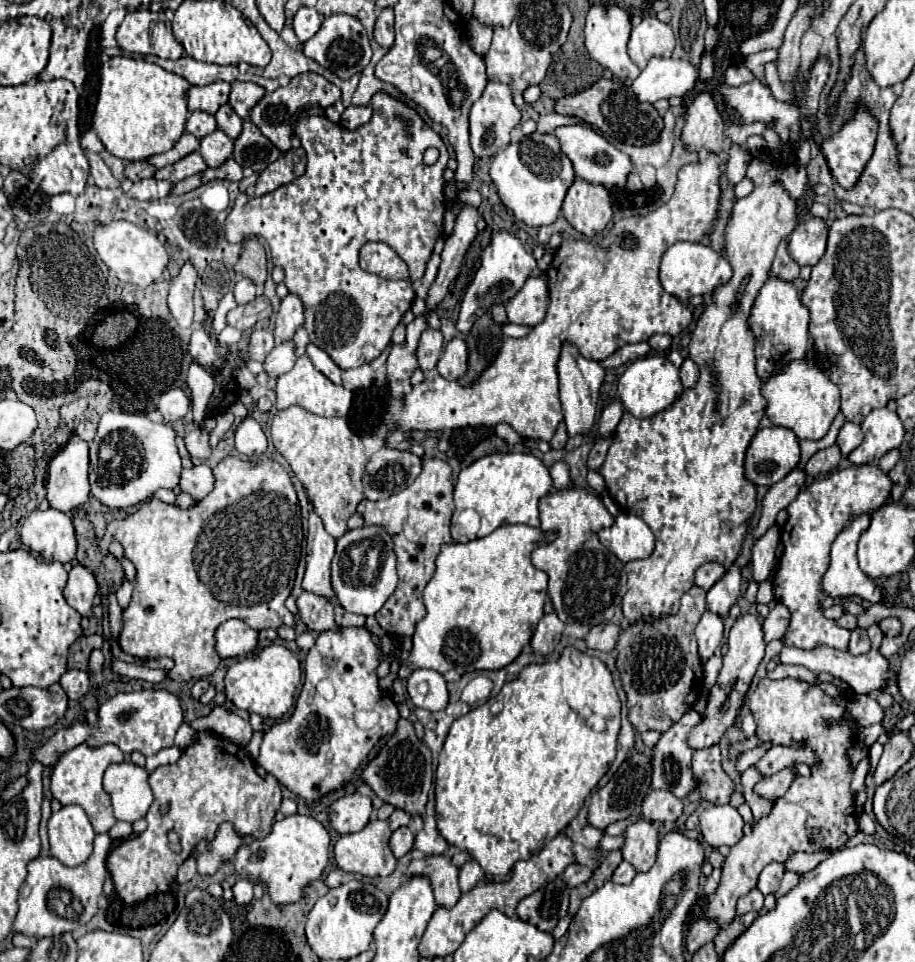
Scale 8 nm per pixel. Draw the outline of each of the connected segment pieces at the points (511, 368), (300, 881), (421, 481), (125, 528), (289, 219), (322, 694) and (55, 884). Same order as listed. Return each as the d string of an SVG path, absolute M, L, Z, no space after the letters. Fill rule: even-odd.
M707 154L707 158L705 158L703 162L689 164L689 166L683 166L683 168L679 170L679 180L677 180L675 194L673 194L673 198L671 198L667 204L663 204L663 206L657 208L655 212L649 212L647 216L631 216L631 218L623 218L623 220L615 222L615 226L611 228L611 232L605 236L603 242L591 244L591 242L585 242L585 240L573 240L573 238L569 238L569 236L563 236L563 244L561 244L561 248L555 252L553 262L551 262L551 268L547 270L551 304L549 304L549 308L547 308L545 320L539 322L535 328L531 328L531 332L529 332L525 338L505 338L505 340L503 340L503 346L501 346L501 350L499 350L499 354L497 354L497 358L481 372L481 376L479 376L473 384L461 386L459 382L449 382L449 380L445 380L443 376L437 376L437 378L433 378L433 380L423 380L421 384L413 386L411 392L405 394L403 398L391 398L389 404L387 404L387 410L385 410L385 416L383 416L381 424L373 430L373 436L385 438L385 436L391 434L391 432L397 432L397 430L401 430L401 432L411 432L411 430L415 430L415 428L417 428L417 430L431 430L431 432L445 430L445 428L467 428L467 426L487 426L487 428L493 428L493 426L497 426L499 422L505 422L505 424L513 426L513 430L515 430L521 438L531 438L531 440L545 440L545 442L549 442L549 440L553 438L555 430L557 430L557 424L563 420L561 404L559 404L559 380L557 380L557 360L559 360L559 348L561 348L563 340L567 340L567 342L577 342L577 348L583 357L599 362L603 360L603 358L611 356L617 348L621 348L621 346L625 346L625 344L635 344L635 342L647 340L647 338L653 336L653 334L677 336L679 332L683 332L683 330L689 326L689 322L691 322L691 318L693 318L691 312L689 312L677 298L673 298L671 294L667 294L667 292L663 290L661 282L659 282L659 262L661 262L661 256L665 254L665 250L667 250L669 246L673 246L675 242L681 242L681 240L697 240L697 242L699 242L705 234L711 232L711 228L713 228L713 224L715 224L715 220L717 220L717 206L719 206L719 192L721 192L721 188L719 188L719 174L721 174L721 158L719 158L717 154ZM623 234L631 234L631 236L637 240L637 248L623 248L623 244L621 244L621 236L623 236Z
M287 816L281 822L273 824L273 830L267 838L251 842L247 848L237 852L235 868L241 876L249 876L263 884L269 898L277 906L289 906L303 898L303 890L319 880L329 864L329 842L331 836L327 828L311 816Z
M423 458L423 472L407 490L389 496L387 500L363 500L357 506L357 512L365 518L367 526L385 526L395 542L399 584L375 618L389 636L411 636L415 624L425 616L421 592L435 572L435 560L441 552L441 546L453 542L449 534L451 516L455 512L451 468L439 458Z
M227 456L223 458L215 468L213 468L213 476L215 476L215 488L201 500L197 502L193 508L189 510L181 510L173 504L165 504L161 500L147 500L143 502L143 506L133 512L129 518L125 520L115 520L107 526L107 532L105 536L113 536L115 540L121 542L123 550L125 550L125 558L129 558L133 564L135 564L135 586L133 586L133 596L131 596L131 602L129 606L123 610L123 628L121 628L121 636L119 636L119 646L123 648L123 652L131 654L131 656L137 656L137 658L159 658L159 656L169 656L173 658L175 666L171 668L171 674L167 678L171 680L199 680L203 676L211 676L217 668L217 662L219 662L219 656L217 656L217 650L215 650L215 632L219 628L219 624L223 624L225 620L229 618L239 618L239 620L245 620L247 624L251 624L253 630L263 630L263 628L279 628L281 624L285 626L293 626L293 614L285 608L285 600L287 596L291 594L291 588L293 588L293 582L295 582L295 570L297 570L297 562L301 558L301 542L303 542L303 530L301 530L301 514L299 512L299 502L297 502L297 494L295 494L295 488L291 484L291 478L287 474L287 470L275 462L275 460L241 460L241 458L233 458L233 456ZM197 544L203 544L201 546L201 578L195 570L195 560L193 560L193 554L195 554L195 546Z
M375 94L371 104L371 122L357 130L341 128L329 122L325 116L303 118L297 124L297 134L301 146L307 152L305 174L299 176L293 184L281 186L261 198L247 198L247 194L241 194L225 220L225 236L229 242L239 242L239 228L247 228L247 236L255 234L267 240L273 264L285 270L285 286L289 288L289 292L297 294L305 306L305 328L311 342L323 348L341 370L369 364L391 342L395 326L413 304L415 290L411 282L423 276L435 240L443 232L443 170L447 168L449 152L441 136L435 134L415 110L387 94ZM429 146L441 152L439 160L433 166L423 164L423 152ZM369 240L389 244L407 264L409 278L387 280L361 270L357 254L359 248Z
M367 628L321 632L307 654L305 682L295 710L265 732L259 766L305 802L315 802L351 782L367 754L383 736L393 734L399 722L395 702L379 688L375 674L379 662L379 646ZM359 712L379 712L377 724L373 728L359 726Z
M97 834L95 850L85 864L69 868L53 856L35 858L33 862L29 862L27 878L19 890L19 912L13 922L13 930L25 936L51 938L83 928L97 914L97 900L101 896L103 882L109 876L105 866L109 850L111 850L109 834Z

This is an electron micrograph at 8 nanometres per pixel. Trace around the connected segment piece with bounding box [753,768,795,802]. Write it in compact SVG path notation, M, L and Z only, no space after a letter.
M785 768L785 770L781 770L781 772L773 774L773 776L761 778L761 782L755 784L753 792L759 794L761 798L769 800L769 802L775 802L779 796L783 796L783 794L787 792L787 788L791 786L793 778L795 778L795 774L793 774L789 768Z

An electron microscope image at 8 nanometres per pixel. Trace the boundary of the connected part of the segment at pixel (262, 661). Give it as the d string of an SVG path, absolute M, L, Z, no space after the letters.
M279 642L255 650L247 656L239 656L225 674L225 694L237 708L257 712L263 718L283 718L293 708L293 694L301 682L299 660Z

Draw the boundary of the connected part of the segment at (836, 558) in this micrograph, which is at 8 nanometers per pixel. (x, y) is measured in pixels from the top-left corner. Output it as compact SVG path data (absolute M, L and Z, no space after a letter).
M863 514L863 516L857 516L839 536L837 540L833 542L833 548L831 548L831 564L827 568L827 572L823 574L823 580L821 580L821 588L823 588L823 594L827 598L847 598L847 596L857 596L861 600L867 600L867 602L881 602L883 600L883 592L879 588L875 588L875 584L861 572L861 568L857 566L857 560L855 560L855 550L857 550L857 540L861 536L861 532L869 526L869 514Z

